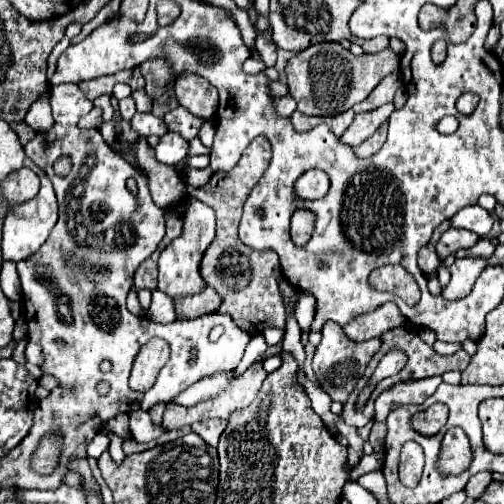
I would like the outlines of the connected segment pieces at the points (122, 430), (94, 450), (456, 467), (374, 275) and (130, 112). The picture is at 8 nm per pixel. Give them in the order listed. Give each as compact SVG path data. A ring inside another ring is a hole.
M118 415L108 421L110 433L120 435L122 439L130 439L130 427L128 427L128 415Z
M100 433L100 435L96 435L96 437L92 439L92 443L88 445L88 455L98 459L104 451L108 451L108 447L110 447L110 435Z
M452 427L446 431L442 441L442 473L462 473L471 462L471 446L468 435L462 427Z
M399 264L383 266L370 273L370 285L378 291L397 292L408 305L420 301L420 289L414 277Z
M129 96L119 100L119 110L123 119L130 120L136 112L136 106L133 98Z

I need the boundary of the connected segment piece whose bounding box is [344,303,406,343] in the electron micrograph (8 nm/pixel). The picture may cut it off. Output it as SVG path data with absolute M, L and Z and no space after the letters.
M384 303L376 311L350 321L344 327L344 333L348 335L348 339L360 343L360 341L368 341L372 337L380 337L390 329L402 327L404 323L406 323L406 319L400 315L398 307L394 303Z

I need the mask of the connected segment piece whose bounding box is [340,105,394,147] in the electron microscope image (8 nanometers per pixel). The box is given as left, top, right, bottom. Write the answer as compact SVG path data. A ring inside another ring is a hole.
M384 105L378 107L374 111L366 111L366 113L358 113L352 121L352 125L348 127L348 131L340 137L342 143L350 145L350 147L358 147L362 141L366 141L394 111L394 105Z

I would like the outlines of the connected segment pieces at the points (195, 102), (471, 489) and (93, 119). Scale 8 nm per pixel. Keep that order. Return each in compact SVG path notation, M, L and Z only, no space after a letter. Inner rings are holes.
M178 75L174 93L182 107L204 119L212 117L218 107L218 91L198 75Z
M482 471L482 473L476 473L470 481L468 481L468 485L466 485L466 493L468 493L468 497L480 497L480 493L484 493L484 487L488 485L492 481L492 473L486 473L486 471Z
M94 107L86 117L84 121L80 121L78 127L100 127L102 125L102 109L100 107Z

